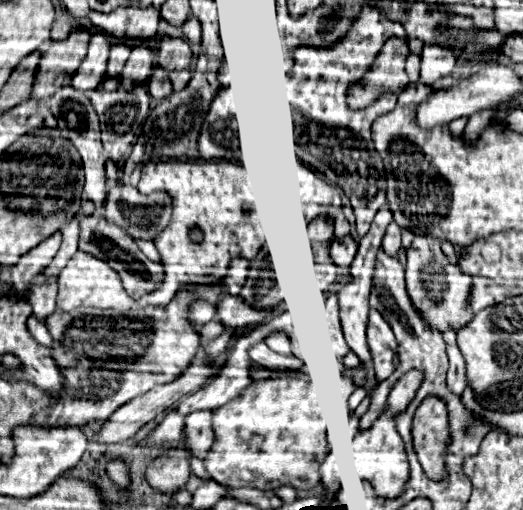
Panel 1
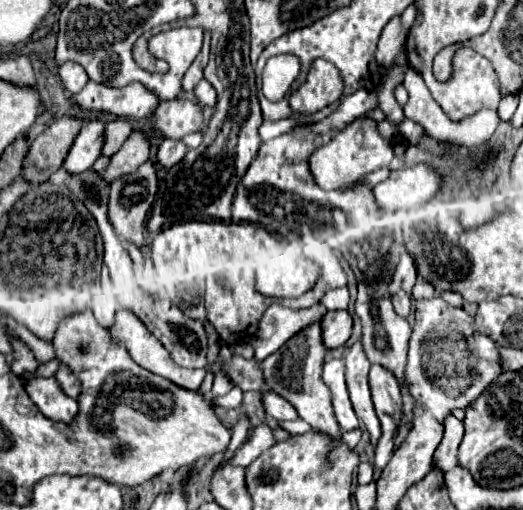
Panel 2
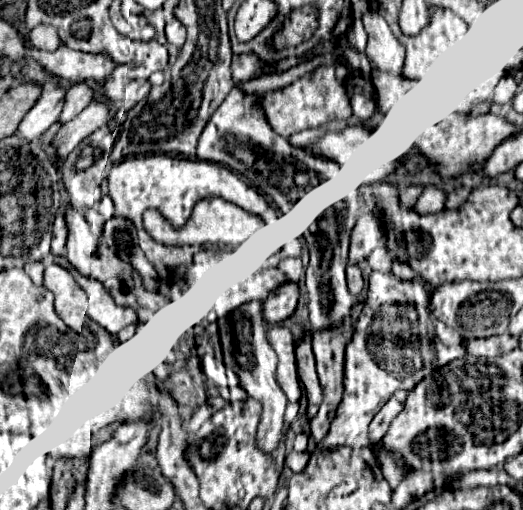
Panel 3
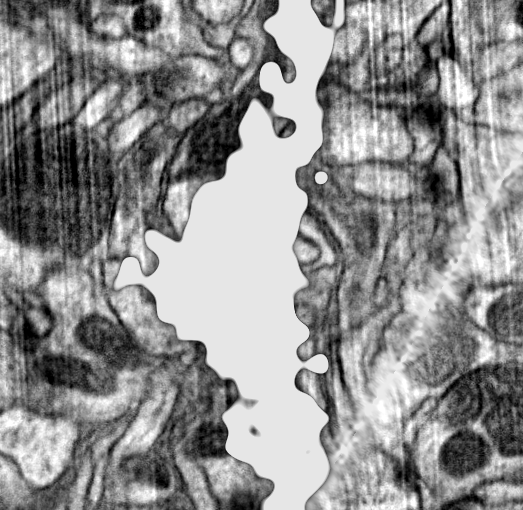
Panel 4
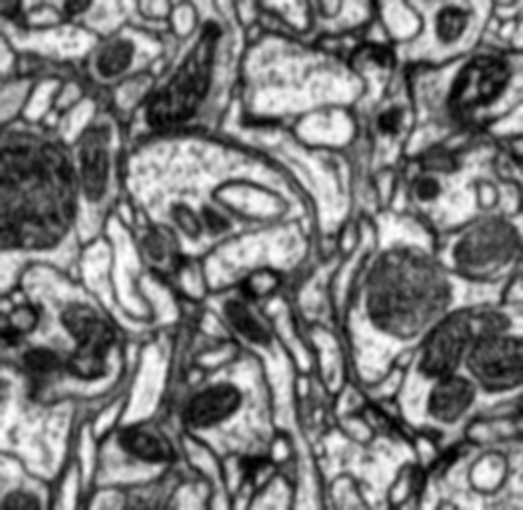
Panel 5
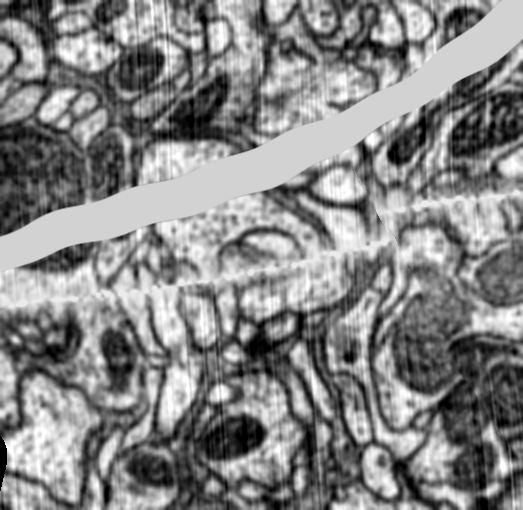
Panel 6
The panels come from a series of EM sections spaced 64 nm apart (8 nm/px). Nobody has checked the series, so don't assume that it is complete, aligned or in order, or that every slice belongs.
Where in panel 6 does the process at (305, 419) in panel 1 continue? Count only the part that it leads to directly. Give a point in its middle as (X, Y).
(252, 438)

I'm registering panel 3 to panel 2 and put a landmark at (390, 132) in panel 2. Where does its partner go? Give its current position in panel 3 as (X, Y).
(352, 78)

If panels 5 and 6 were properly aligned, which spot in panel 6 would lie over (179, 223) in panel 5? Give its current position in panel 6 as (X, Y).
(201, 263)

